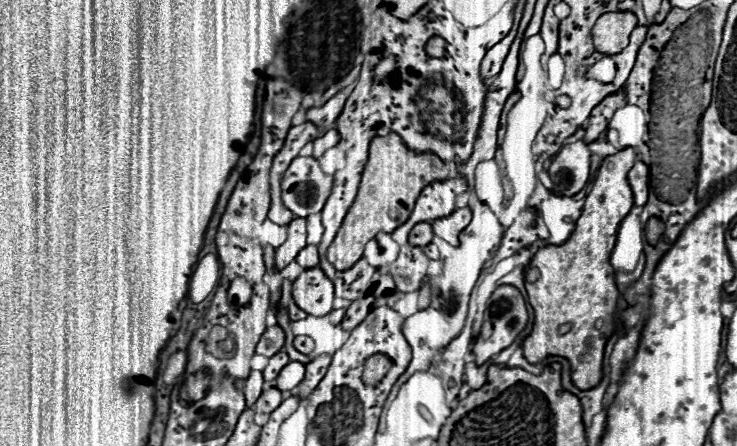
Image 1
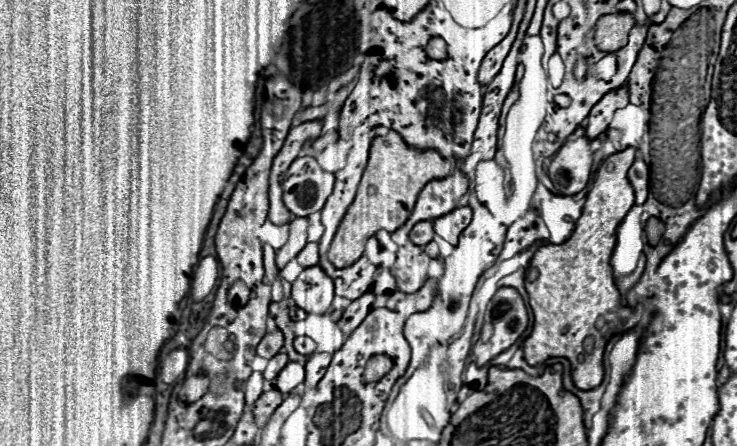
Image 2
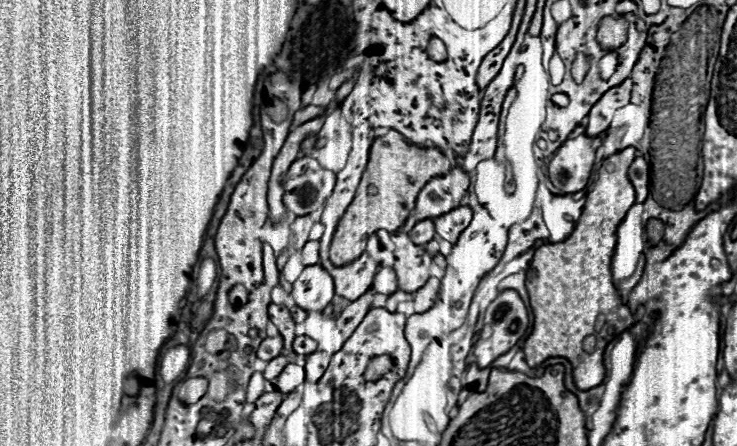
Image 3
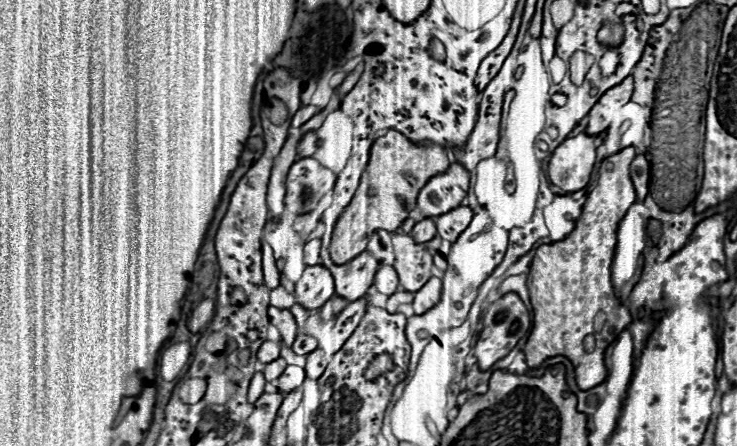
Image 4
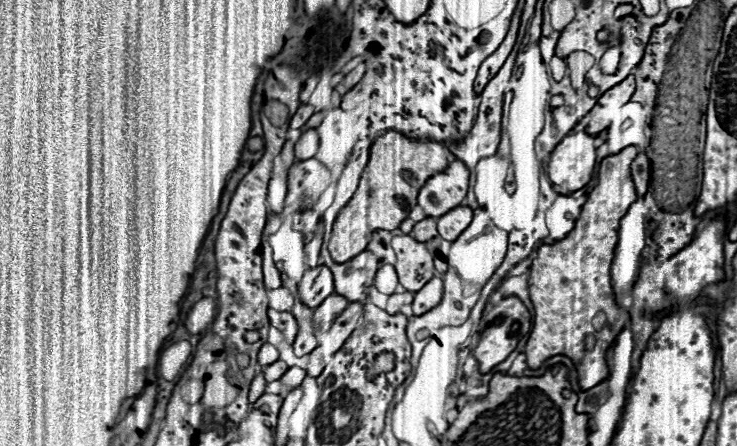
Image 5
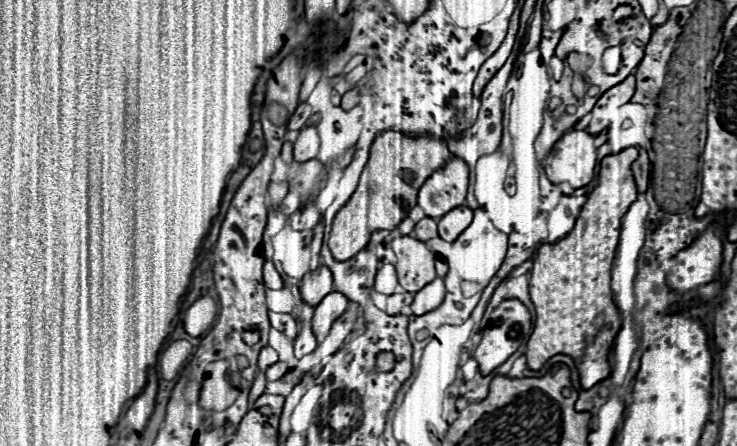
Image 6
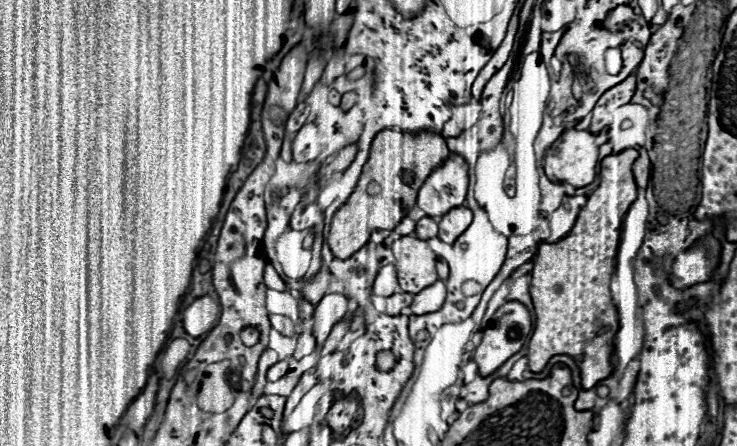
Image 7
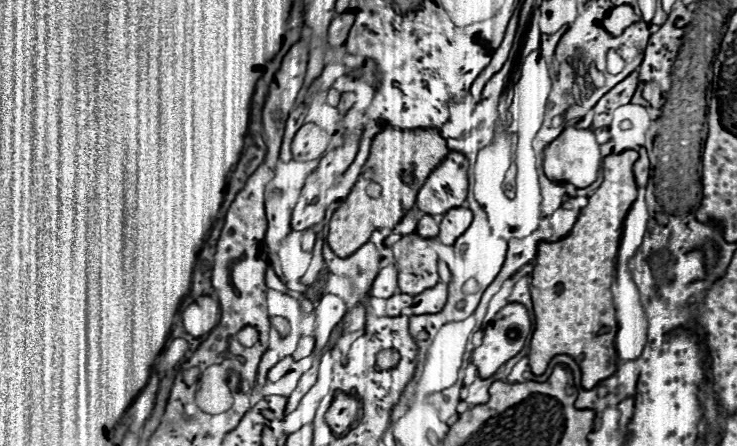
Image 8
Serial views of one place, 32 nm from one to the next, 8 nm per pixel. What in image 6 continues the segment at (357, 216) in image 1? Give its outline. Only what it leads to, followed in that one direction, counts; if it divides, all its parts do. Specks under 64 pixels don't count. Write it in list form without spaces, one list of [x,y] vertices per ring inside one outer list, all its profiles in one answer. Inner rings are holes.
[[[386,130],[382,132],[370,148],[370,160],[360,176],[360,184],[348,204],[336,214],[332,222],[332,232],[328,248],[338,262],[350,260],[370,242],[374,230],[394,230],[408,212],[416,206],[416,196],[420,186],[436,172],[446,166],[450,158],[448,146],[444,140],[432,136],[410,138],[402,132]]]

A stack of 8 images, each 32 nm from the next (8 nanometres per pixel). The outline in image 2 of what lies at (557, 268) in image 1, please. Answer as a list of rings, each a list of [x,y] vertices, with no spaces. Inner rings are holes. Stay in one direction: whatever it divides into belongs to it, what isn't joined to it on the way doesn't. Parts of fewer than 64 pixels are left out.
[[[634,148],[608,156],[598,168],[598,176],[586,196],[582,216],[578,218],[572,236],[564,244],[542,246],[530,260],[530,266],[538,268],[540,276],[534,280],[536,290],[528,290],[530,306],[534,310],[534,328],[524,342],[524,358],[530,366],[540,364],[548,356],[568,358],[580,390],[596,388],[602,382],[604,346],[618,326],[614,314],[620,308],[620,292],[614,284],[610,256],[616,244],[616,228],[634,206],[634,190],[626,178],[634,158]],[[588,336],[594,338],[590,354],[584,350],[584,340]]]

